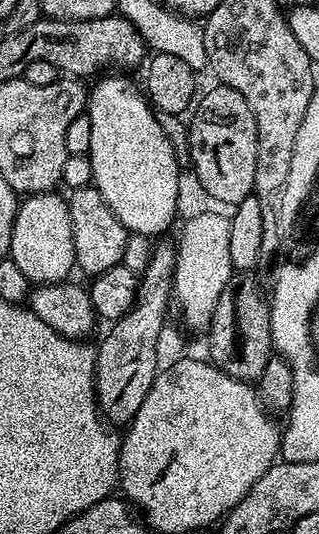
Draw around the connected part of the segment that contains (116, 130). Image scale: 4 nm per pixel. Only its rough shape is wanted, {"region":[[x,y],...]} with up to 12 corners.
{"region":[[145,93],[88,94],[93,186],[130,234],[178,210],[178,157]]}

